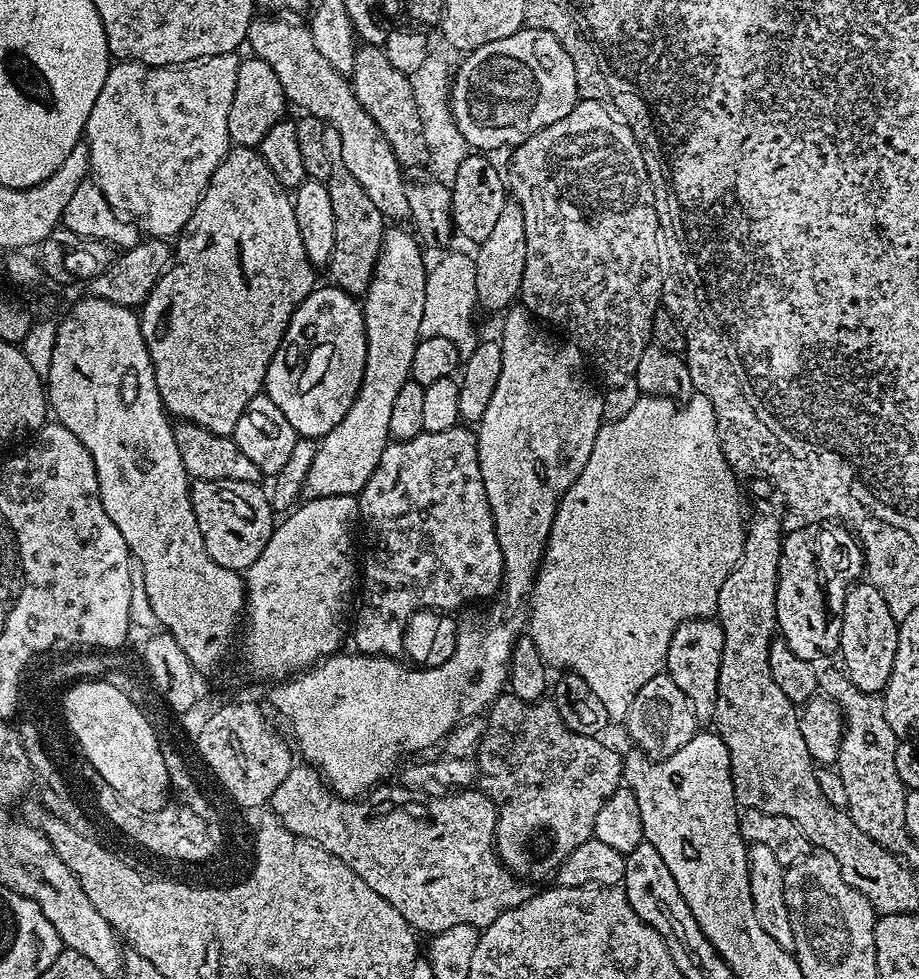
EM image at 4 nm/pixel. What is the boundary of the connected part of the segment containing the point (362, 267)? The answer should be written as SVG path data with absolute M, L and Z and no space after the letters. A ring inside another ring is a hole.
M329 134L326 146L332 163L330 178L326 183L330 190L330 203L334 209L334 254L330 254L326 272L332 275L331 283L335 287L360 298L367 292L376 269L386 231L386 219L374 206L366 191L362 190L362 185L354 178L354 174L346 170L339 150L340 139L335 134Z

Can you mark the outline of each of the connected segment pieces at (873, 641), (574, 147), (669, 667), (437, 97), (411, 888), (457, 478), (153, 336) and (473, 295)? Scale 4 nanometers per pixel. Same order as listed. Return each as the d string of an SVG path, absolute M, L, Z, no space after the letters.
M857 582L849 588L846 602L842 606L842 626L840 627L840 646L838 656L844 659L843 671L847 672L850 682L863 692L883 693L890 682L890 670L894 670L894 654L898 654L898 630L900 625L890 614L890 606L886 606L886 598L878 594L873 584Z
M581 99L574 106L574 110L566 114L566 118L554 122L554 126L538 130L538 134L515 145L511 149L512 161L508 164L508 170L506 168L506 184L510 189L511 199L519 203L526 218L526 270L522 274L519 295L523 307L541 321L549 320L553 324L551 325L553 329L561 328L556 330L561 333L569 332L572 335L569 337L579 344L585 357L590 361L591 367L593 369L596 367L600 371L601 378L606 382L605 385L613 388L635 377L638 358L642 358L642 350L648 348L652 338L654 314L662 306L664 269L662 267L662 225L640 144L634 138L628 121L617 115L607 103L605 104L599 104L596 100Z
M712 618L687 620L674 630L666 650L666 675L686 694L697 721L715 721L718 706L718 666L722 662L722 626Z
M436 32L434 34L434 36L432 34L427 37L428 52L424 62L409 77L416 109L424 130L424 139L426 139L428 152L426 164L431 170L429 173L436 180L453 182L462 162L470 154L466 138L458 130L451 110L452 83L464 56L456 46L446 40L443 33Z
M300 762L293 766L286 778L279 783L278 790L275 790L270 801L270 811L284 823L286 830L322 846L322 850L326 850L330 854L334 854L334 858L346 862L346 866L350 866L350 870L354 870L354 874L358 874L358 878L362 878L362 882L366 882L366 886L370 886L370 890L374 890L379 896L386 898L386 902L390 902L390 906L394 906L394 910L398 910L398 914L402 914L402 918L406 918L408 925L417 933L440 933L462 923L468 923L470 926L483 930L490 926L490 922L494 922L494 918L506 914L506 910L514 910L514 906L528 900L529 885L514 875L496 854L496 803L485 792L460 790L455 794L425 794L412 786L384 787L388 786L373 788L363 798L338 796L328 787L324 777L315 768Z
M457 426L450 430L437 432L422 431L409 440L392 440L382 450L382 458L378 458L378 466L374 474L370 474L370 482L358 493L360 502L360 524L362 536L368 539L368 549L362 552L362 587L358 592L358 607L354 612L354 623L350 628L350 640L356 643L355 651L365 656L404 656L404 623L416 612L431 610L441 614L456 612L463 604L472 604L475 600L488 602L499 593L504 583L504 563L500 543L496 537L494 518L490 510L490 502L486 498L486 486L482 482L482 470L478 462L478 442L475 431L468 426Z
M233 147L228 157L218 166L218 170L214 170L190 222L186 222L186 226L180 231L174 244L172 267L164 272L159 282L148 291L148 296L138 312L142 338L152 359L158 394L165 409L177 421L197 424L219 436L231 436L234 426L238 426L238 418L242 418L242 410L250 406L250 398L261 395L268 367L286 334L294 310L317 287L316 272L310 258L306 258L302 238L298 235L298 222L294 219L294 206L289 189L283 188L278 179L274 178L270 166L266 166L256 148Z
M454 252L432 264L426 284L426 305L422 314L422 338L445 338L458 347L460 360L466 361L474 354L480 336L474 333L474 310L478 308L477 266L473 255Z

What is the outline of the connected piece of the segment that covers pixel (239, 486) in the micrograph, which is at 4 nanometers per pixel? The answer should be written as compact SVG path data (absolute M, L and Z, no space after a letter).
M192 480L192 505L194 518L198 518L198 530L202 530L202 542L218 566L243 573L266 550L274 527L274 509L269 493L260 484L230 482L229 480Z

